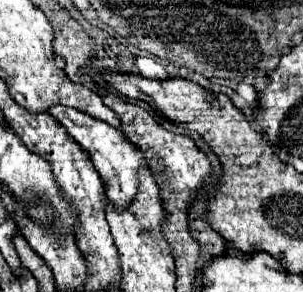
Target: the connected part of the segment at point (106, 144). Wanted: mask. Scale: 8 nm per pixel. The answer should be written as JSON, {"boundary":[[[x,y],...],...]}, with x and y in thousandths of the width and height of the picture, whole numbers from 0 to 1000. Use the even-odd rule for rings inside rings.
{"boundary":[[[182,360],[182,366],[168,366],[162,387],[221,442],[228,469],[248,476],[294,524],[320,592],[333,599],[333,613],[353,620],[353,675],[366,682],[366,695],[380,695],[386,709],[413,709],[419,695],[432,695],[432,682],[452,654],[459,565],[472,551],[485,551],[472,517],[459,517],[432,483],[419,483],[419,469],[399,449],[366,442],[353,421],[320,414],[267,380],[248,380],[248,373],[228,373],[208,360]]]}

